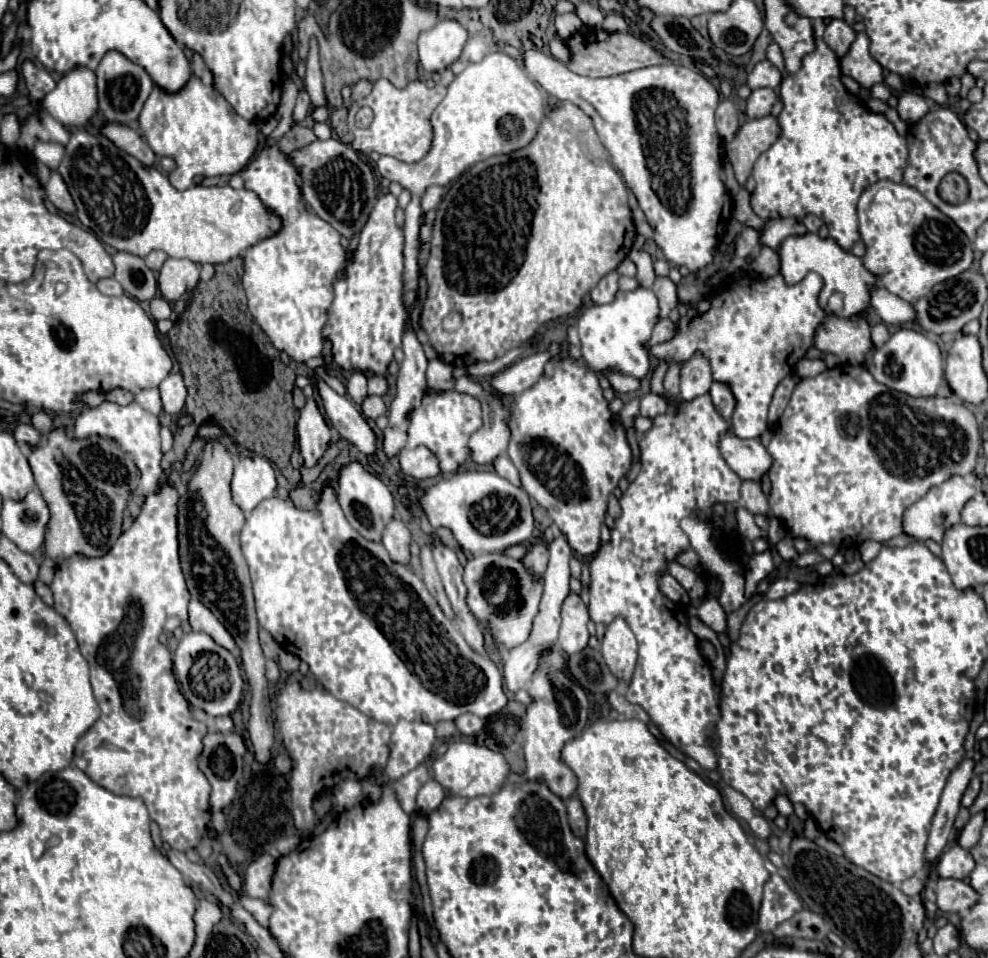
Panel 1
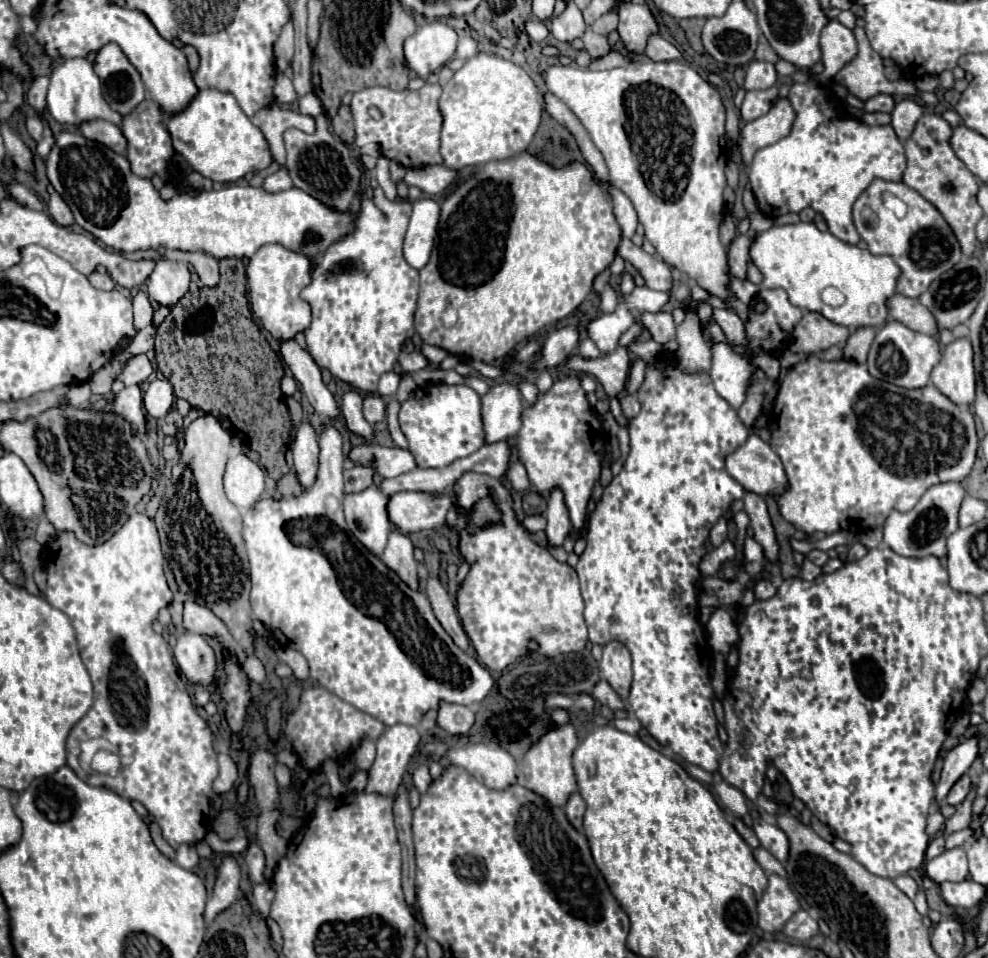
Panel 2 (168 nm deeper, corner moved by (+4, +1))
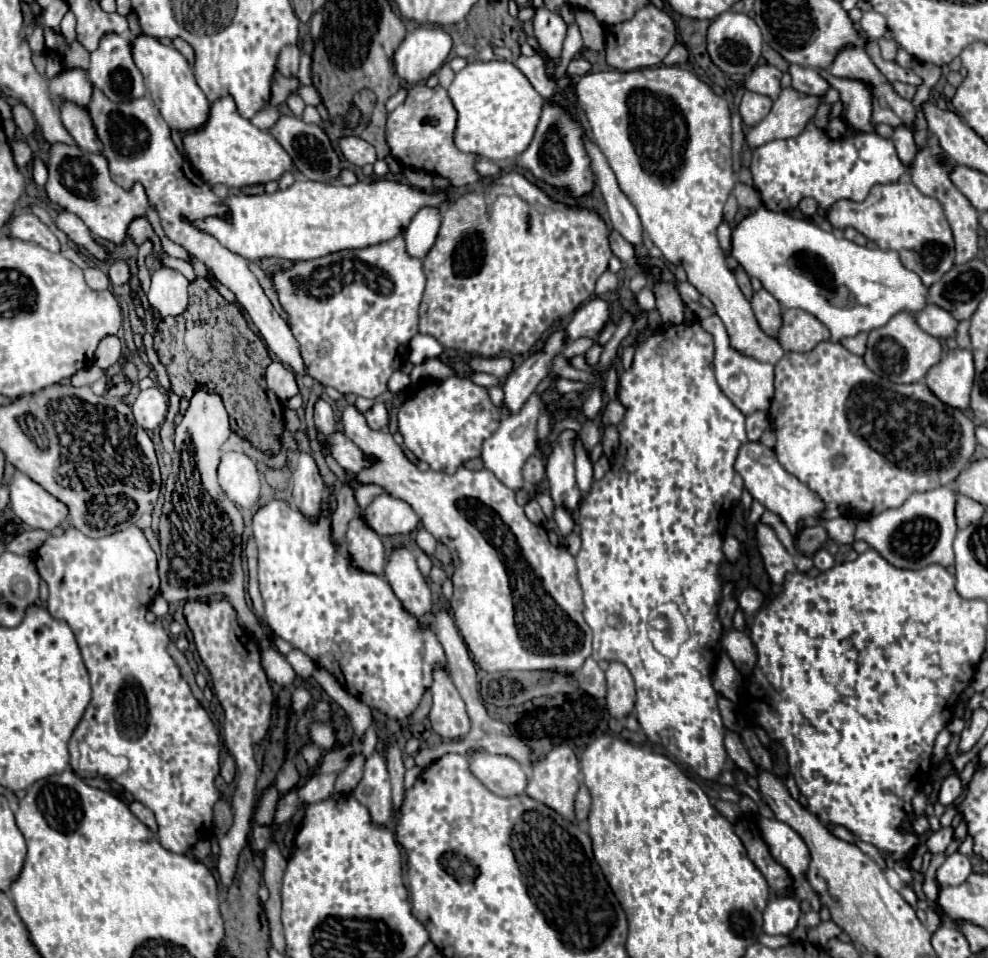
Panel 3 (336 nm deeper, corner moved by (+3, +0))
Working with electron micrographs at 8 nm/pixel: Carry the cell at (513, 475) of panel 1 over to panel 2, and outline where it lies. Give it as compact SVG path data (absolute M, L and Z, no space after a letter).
M513 462L511 468L509 468L509 474L507 474L507 480L511 484L513 490L529 490L529 478L527 478L527 470L521 462Z

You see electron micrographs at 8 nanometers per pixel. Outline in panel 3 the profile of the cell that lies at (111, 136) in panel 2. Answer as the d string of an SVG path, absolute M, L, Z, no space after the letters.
M64 103L60 109L62 125L68 129L68 133L74 137L76 145L80 149L98 153L104 149L102 141L98 141L94 123L90 121L90 113L84 107L78 107L74 103Z

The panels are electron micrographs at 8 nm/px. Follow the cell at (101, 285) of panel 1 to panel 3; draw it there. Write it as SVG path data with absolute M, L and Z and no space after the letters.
M88 267L88 269L84 271L84 277L86 277L86 283L88 283L92 289L96 289L96 291L102 291L102 289L108 289L108 287L110 287L108 275L102 273L100 269Z

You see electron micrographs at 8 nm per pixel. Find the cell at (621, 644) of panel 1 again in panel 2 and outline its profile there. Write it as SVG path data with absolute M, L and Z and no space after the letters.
M613 642L603 648L599 670L601 670L601 676L611 684L611 688L623 700L627 700L629 688L631 688L631 656L621 642Z

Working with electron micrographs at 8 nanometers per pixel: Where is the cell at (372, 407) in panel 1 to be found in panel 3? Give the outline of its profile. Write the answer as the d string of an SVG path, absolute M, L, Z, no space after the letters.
M374 403L366 413L364 413L368 425L372 429L384 429L388 425L388 409L384 403Z

